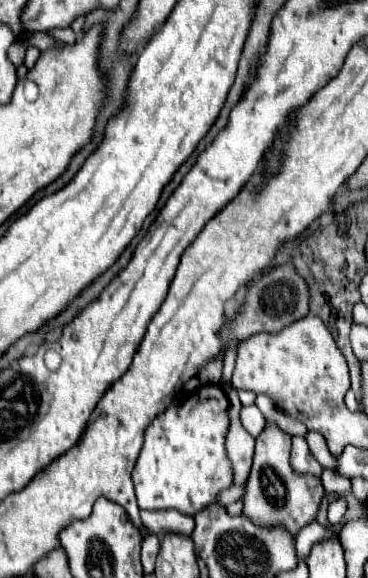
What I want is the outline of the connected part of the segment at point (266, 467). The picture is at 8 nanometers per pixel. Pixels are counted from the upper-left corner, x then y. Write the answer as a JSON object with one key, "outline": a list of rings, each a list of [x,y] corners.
{"outline":[[[268,424],[255,439],[254,466],[246,492],[242,496],[242,516],[250,518],[256,526],[282,526],[286,532],[296,532],[316,520],[316,506],[324,498],[324,486],[318,476],[298,474],[290,466],[292,438],[280,428]]]}

